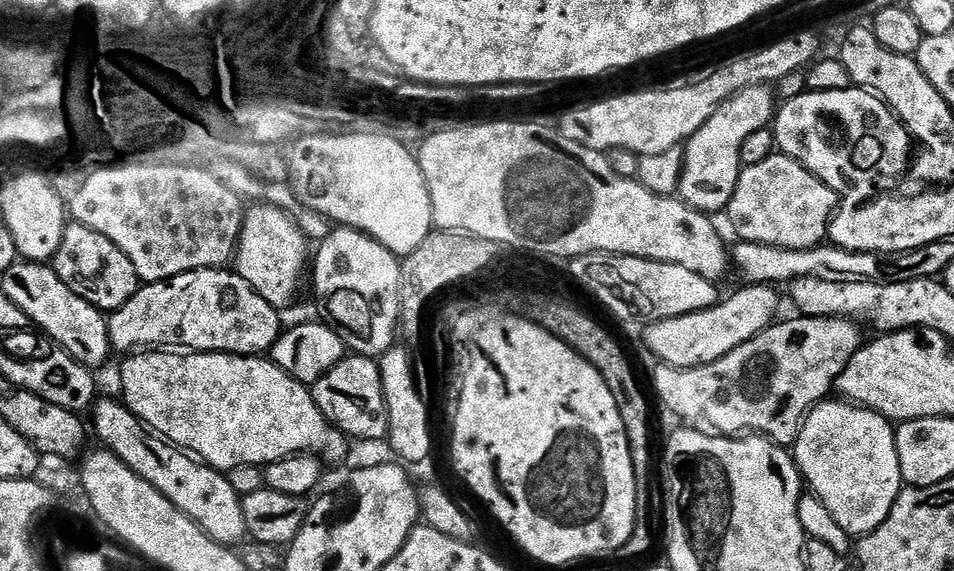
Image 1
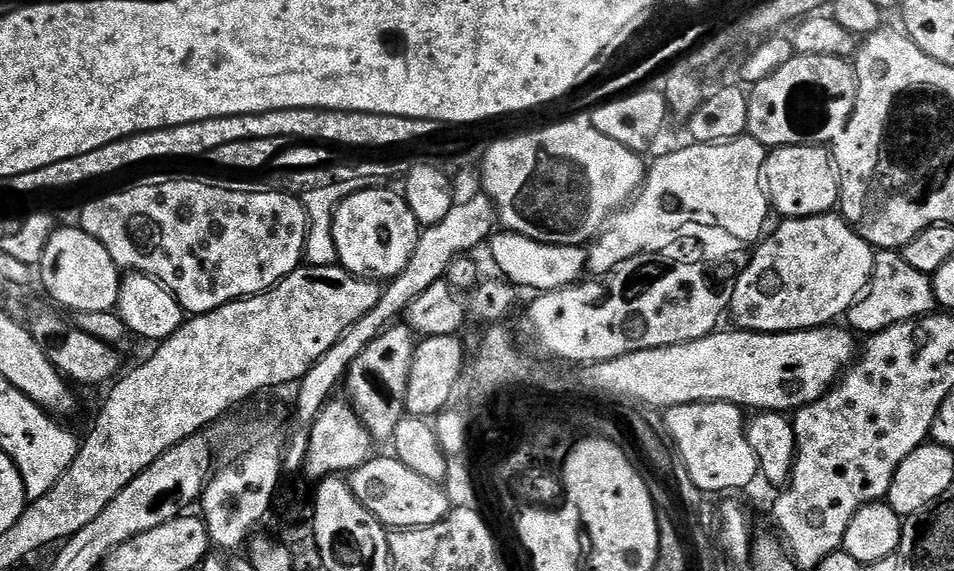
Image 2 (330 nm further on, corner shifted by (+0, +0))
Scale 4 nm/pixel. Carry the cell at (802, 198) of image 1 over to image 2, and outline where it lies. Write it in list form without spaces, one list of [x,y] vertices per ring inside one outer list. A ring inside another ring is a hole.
[[[827,147],[773,148],[765,155],[762,183],[771,211],[784,220],[802,220],[833,211],[840,203],[840,177]]]

